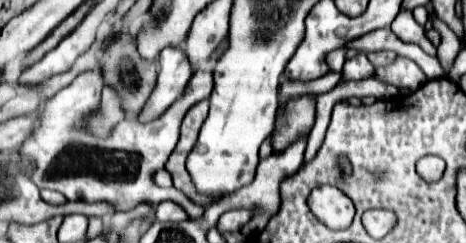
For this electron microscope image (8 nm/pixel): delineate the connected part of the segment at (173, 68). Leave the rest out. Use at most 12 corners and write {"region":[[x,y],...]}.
{"region":[[184,48],[160,52],[158,84],[140,122],[158,118],[194,72]]}

